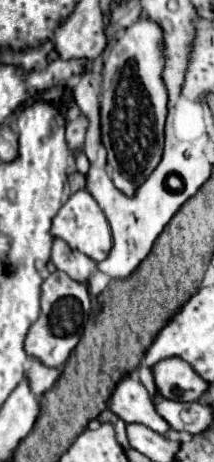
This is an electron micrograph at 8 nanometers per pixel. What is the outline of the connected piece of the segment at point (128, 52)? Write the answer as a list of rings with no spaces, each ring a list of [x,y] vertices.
[[[141,17],[117,39],[105,59],[101,89],[101,139],[107,149],[107,169],[113,185],[133,197],[163,157],[163,127],[167,117],[167,87],[163,81],[165,45],[157,23]]]

